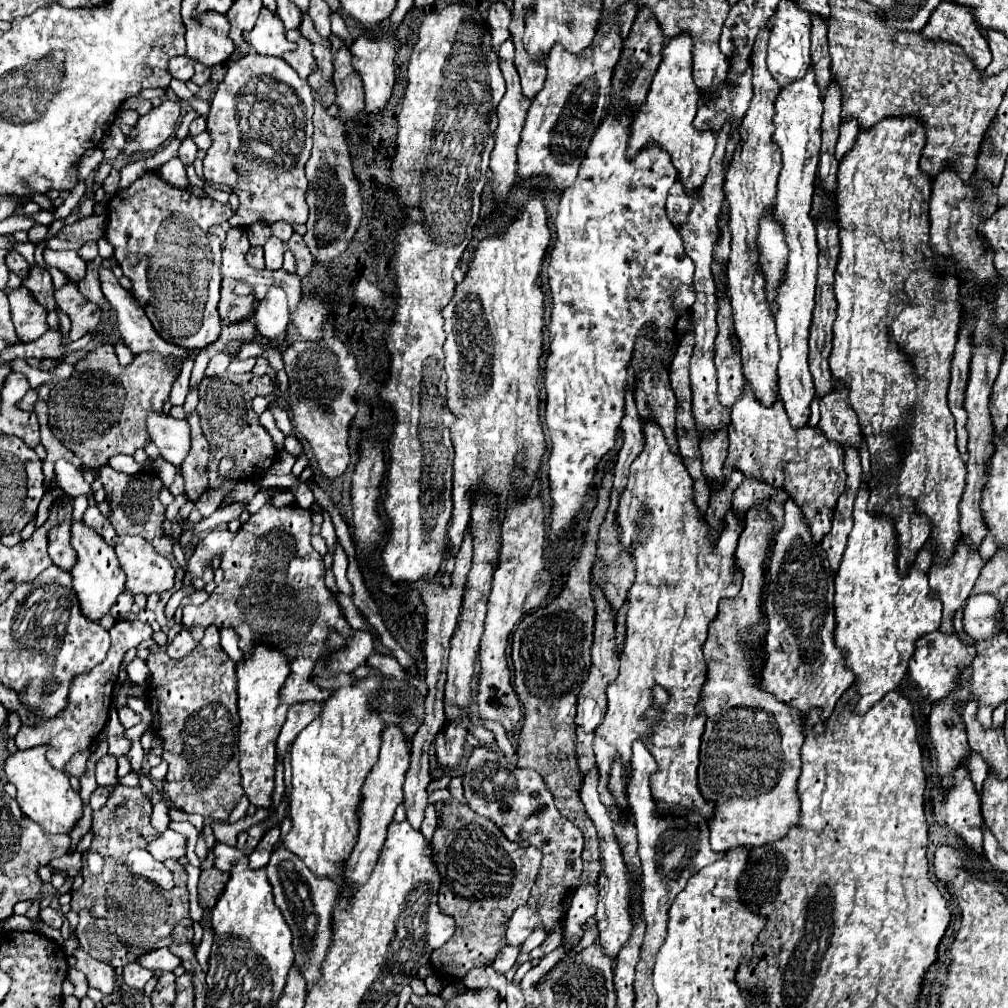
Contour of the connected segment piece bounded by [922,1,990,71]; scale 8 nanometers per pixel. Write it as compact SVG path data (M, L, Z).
M942 1L922 29L922 37L960 45L976 71L986 69L990 63L988 41L974 31L974 23L970 23L970 11L966 11L966 7L954 7L950 1Z

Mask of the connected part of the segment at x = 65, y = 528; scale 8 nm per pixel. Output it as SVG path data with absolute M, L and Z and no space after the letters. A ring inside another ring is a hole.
M62 521L60 525L52 527L48 531L48 555L64 571L70 571L76 563L74 549L70 547L70 523L72 521Z

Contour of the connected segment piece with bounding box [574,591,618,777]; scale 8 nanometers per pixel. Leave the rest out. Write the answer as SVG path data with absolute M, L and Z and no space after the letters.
M592 591L594 603L596 603L596 631L594 631L594 645L592 645L592 667L586 683L582 685L582 691L578 693L578 713L576 713L576 757L578 757L578 771L584 777L588 771L594 769L594 731L602 723L602 717L606 715L606 687L614 683L614 677L618 677L618 661L614 655L614 615L606 611L606 603L602 603L602 595L598 591Z

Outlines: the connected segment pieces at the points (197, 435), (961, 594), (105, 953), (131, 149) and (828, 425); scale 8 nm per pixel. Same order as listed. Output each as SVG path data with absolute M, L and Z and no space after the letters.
M198 411L190 413L188 423L192 427L192 449L182 463L182 477L184 495L188 497L188 501L196 501L208 489L208 441L202 433Z
M958 541L956 553L948 559L946 567L940 567L938 563L930 567L930 593L942 601L942 633L954 633L954 613L968 599L982 565L978 551L970 551L962 541Z
M88 909L78 913L80 921L76 927L76 935L80 939L80 947L96 961L108 963L110 967L126 967L130 963L128 949L110 935L104 919L94 919Z
M166 99L156 109L142 115L136 123L138 133L126 139L126 145L122 149L122 155L138 155L138 153L150 153L160 149L162 143L166 143L176 129L176 121L180 117L180 101L174 103Z
M830 391L820 401L818 429L830 441L836 441L844 449L856 447L860 451L860 447L862 447L858 417L850 409L850 405L846 405L846 399L838 399L838 395L834 395L834 391Z

